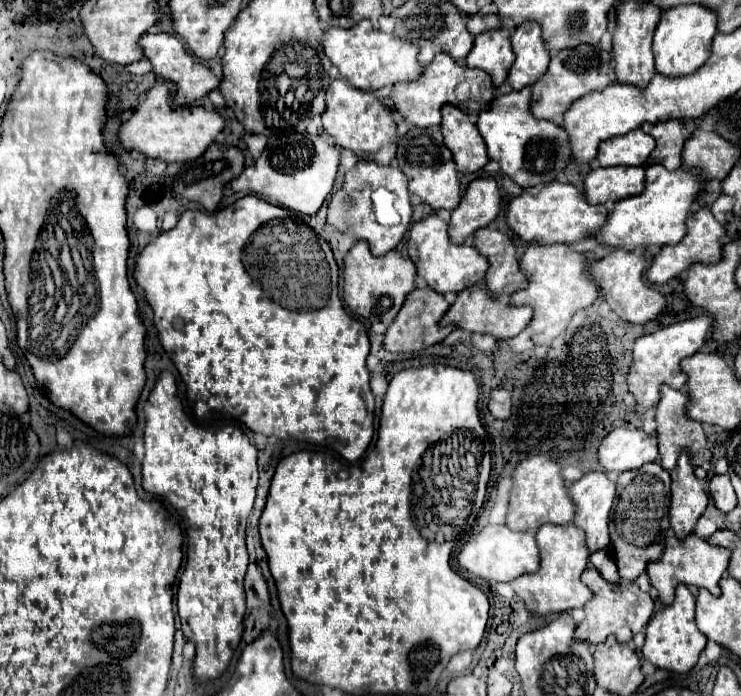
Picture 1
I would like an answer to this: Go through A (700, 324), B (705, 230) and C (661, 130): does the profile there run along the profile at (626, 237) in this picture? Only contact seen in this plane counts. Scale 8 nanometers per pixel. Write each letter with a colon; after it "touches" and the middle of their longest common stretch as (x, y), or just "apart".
A: apart
B: touches (685, 231)
C: touches (664, 166)

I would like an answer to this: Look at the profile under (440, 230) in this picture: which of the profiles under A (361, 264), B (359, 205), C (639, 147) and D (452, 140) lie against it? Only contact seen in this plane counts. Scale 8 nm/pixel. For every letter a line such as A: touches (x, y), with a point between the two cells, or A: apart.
A: touches (413, 263)
B: touches (407, 231)
C: apart
D: apart

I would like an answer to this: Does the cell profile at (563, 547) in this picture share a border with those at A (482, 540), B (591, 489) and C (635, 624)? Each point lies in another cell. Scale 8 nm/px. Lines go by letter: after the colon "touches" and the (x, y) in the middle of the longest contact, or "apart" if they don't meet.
A: touches (539, 562)
B: touches (584, 537)
C: touches (587, 586)

